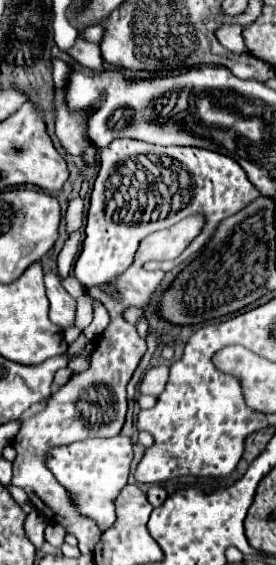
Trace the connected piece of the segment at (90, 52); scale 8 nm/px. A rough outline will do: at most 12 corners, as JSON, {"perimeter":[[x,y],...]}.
{"perimeter":[[77,38],[69,54],[83,66],[103,70],[99,44]]}

